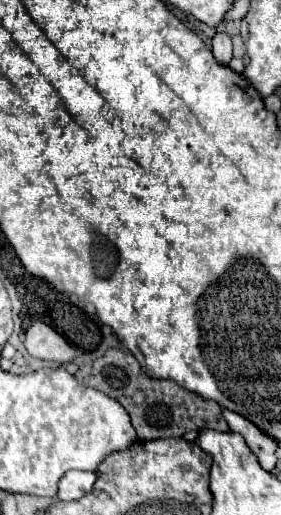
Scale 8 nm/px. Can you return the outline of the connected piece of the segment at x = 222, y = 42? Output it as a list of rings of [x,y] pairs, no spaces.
[[[217,33],[215,37],[213,37],[213,55],[215,55],[215,59],[221,63],[221,65],[229,65],[229,61],[231,61],[231,49],[233,49],[233,45],[231,45],[231,39],[229,39],[229,35],[225,35],[225,33]]]

